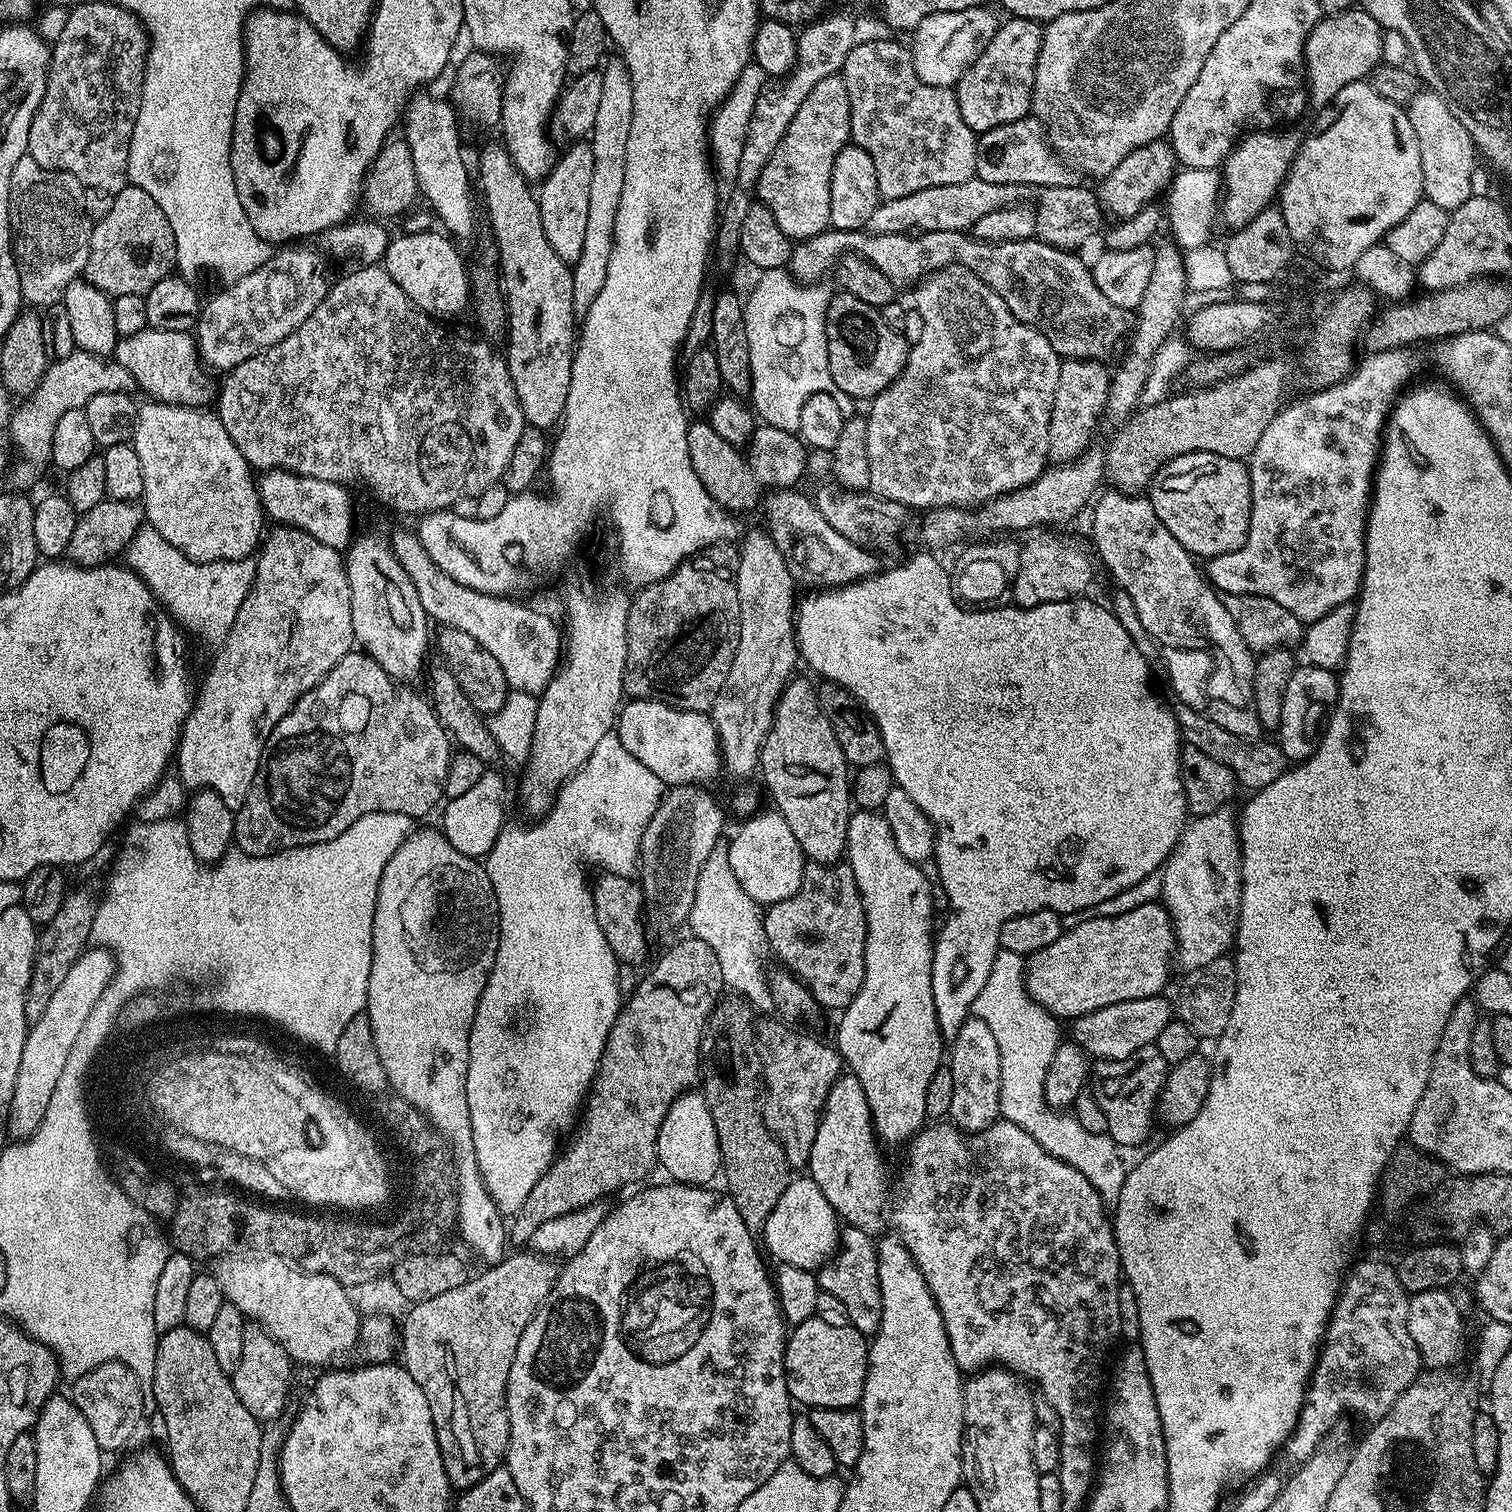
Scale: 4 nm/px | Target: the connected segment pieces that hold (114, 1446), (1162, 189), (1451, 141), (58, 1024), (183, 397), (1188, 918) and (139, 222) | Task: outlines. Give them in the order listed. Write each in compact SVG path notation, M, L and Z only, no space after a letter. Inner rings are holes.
M106 1362L78 1378L71 1385L70 1399L82 1410L82 1418L90 1422L90 1430L94 1430L94 1438L98 1438L98 1446L105 1452L116 1452L140 1428L140 1419L144 1416L146 1398L142 1394L142 1386L125 1364Z
M1161 138L1146 146L1138 146L1138 150L1126 154L1126 158L1122 158L1122 162L1118 162L1118 166L1114 166L1114 170L1110 170L1110 174L1099 181L1099 203L1107 211L1109 208L1116 215L1117 221L1128 220L1134 214L1138 214L1142 206L1163 197L1177 171L1178 161L1167 139Z
M1421 90L1406 105L1410 126L1418 134L1418 154L1422 154L1422 186L1424 199L1442 206L1442 210L1453 212L1462 202L1472 196L1472 175L1478 166L1476 143L1466 134L1466 126L1454 118L1446 98L1431 90Z
M89 947L70 966L70 974L59 984L58 990L50 997L46 1010L29 1027L26 1046L22 1050L22 1062L18 1066L18 1082L14 1082L14 1098L8 1111L6 1127L17 1141L27 1140L38 1130L42 1118L46 1114L46 1106L50 1106L50 1094L54 1094L54 1086L58 1086L58 1077L62 1074L62 1066L66 1066L66 1058L82 1034L82 1026L86 1018L90 1018L90 1010L102 998L106 986L116 975L116 959L107 948Z
M150 327L143 328L143 330L138 334L121 336L119 337L119 339L117 339L114 359L116 359L116 361L118 362L118 366L123 366L123 368L130 373L130 376L134 378L136 382L136 388L139 389L139 391L144 391L145 394L148 395L145 397L151 398L153 401L159 402L161 404L181 404L182 406L186 406L187 408L204 408L205 406L211 405L208 404L211 402L211 400L213 403L213 401L217 399L217 385L215 383L212 385L211 378L213 379L213 377L209 375L209 373L206 371L205 365L202 363L200 359L200 352L196 349L196 338L192 332L179 332L178 330L158 330L157 328Z
M1225 806L1212 814L1189 819L1180 834L1180 840L1168 855L1162 869L1162 886L1159 899L1168 915L1172 917L1176 950L1174 960L1181 964L1184 972L1206 966L1214 958L1225 955L1233 947L1236 939L1236 924L1240 920L1240 899L1242 898L1242 870L1240 869L1240 830L1237 817Z
M129 186L115 193L110 214L95 221L91 229L90 254L82 276L107 296L144 296L158 286L162 278L173 275L176 263L174 232L170 222L166 222L166 214L162 214L158 202L154 202L146 190Z

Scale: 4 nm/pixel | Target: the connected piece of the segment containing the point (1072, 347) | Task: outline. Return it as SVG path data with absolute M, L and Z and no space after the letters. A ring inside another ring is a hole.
M829 228L810 239L799 241L792 249L788 270L801 283L817 283L828 270L836 264L836 258L842 255L856 255L870 262L880 270L892 285L898 290L904 286L913 287L924 277L948 265L960 264L970 269L980 280L986 282L1006 303L1014 318L1018 318L1024 325L1038 330L1054 346L1054 350L1062 358L1070 360L1102 360L1111 361L1116 351L1119 353L1125 347L1126 337L1130 332L1130 320L1126 317L1125 309L1114 306L1110 298L1106 298L1098 290L1092 277L1092 269L1087 263L1072 260L1073 253L1063 248L1055 248L1053 244L1039 238L1030 240L1015 240L1008 243L986 243L977 240L965 231L928 231L917 234L896 233L878 235L867 234L865 231L838 231Z

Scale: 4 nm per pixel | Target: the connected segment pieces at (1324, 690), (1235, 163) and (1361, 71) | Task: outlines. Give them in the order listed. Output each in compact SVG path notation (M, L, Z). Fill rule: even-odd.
M1304 662L1296 667L1294 674L1290 674L1290 682L1286 682L1286 694L1282 694L1282 718L1278 729L1278 743L1285 761L1299 762L1312 757L1324 735L1324 726L1339 693L1340 681L1336 672Z
M1252 130L1241 135L1222 165L1222 199L1218 209L1228 230L1246 226L1277 199L1300 148L1301 133Z
M1351 7L1342 14L1333 16L1324 16L1310 30L1308 41L1304 47L1304 70L1306 73L1306 91L1308 93L1308 104L1313 109L1319 110L1325 108L1337 94L1346 86L1350 86L1359 80L1367 81L1375 70L1377 64L1381 63L1383 54L1383 36L1384 32L1380 23L1363 8Z

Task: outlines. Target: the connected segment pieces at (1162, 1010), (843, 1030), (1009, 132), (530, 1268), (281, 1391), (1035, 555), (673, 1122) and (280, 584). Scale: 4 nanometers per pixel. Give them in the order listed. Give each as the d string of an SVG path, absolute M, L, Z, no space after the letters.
M1161 994L1146 998L1130 998L1130 1002L1114 1002L1114 1006L1102 1006L1102 1010L1094 1010L1085 1016L1075 1017L1071 1021L1071 1043L1087 1052L1089 1057L1101 1060L1121 1060L1130 1058L1134 1050L1142 1050L1142 1046L1155 1044L1158 1033L1166 1022L1174 1019L1174 1008L1169 997Z
M856 810L848 817L848 847L846 849L846 862L852 867L852 873L856 879L856 885L862 898L862 906L866 914L866 926L868 937L864 943L864 977L862 986L858 990L848 1007L843 1009L840 1020L840 1029L836 1032L834 1047L840 1053L840 1059L846 1065L847 1071L862 1082L862 1090L866 1094L866 1102L870 1106L872 1115L872 1127L876 1129L876 1135L885 1145L900 1144L912 1139L926 1124L926 1086L930 1084L930 1078L942 1066L946 1056L946 1041L940 1035L940 1027L936 1021L934 1010L934 998L932 997L932 950L934 947L934 924L932 928L932 887L933 881L926 878L923 867L912 860L902 858L898 846L890 834L890 826L885 822L883 815L876 810Z
M1031 114L1006 126L994 126L977 135L975 174L977 180L1025 186L1036 184L1037 189L1058 186L1075 188L1078 184L1076 176L1078 177L1077 169L1069 166L1057 155L1048 142L1043 124Z
M516 1250L516 1253L505 1255L504 1259L497 1264L485 1267L485 1272L469 1275L468 1280L458 1286L458 1290L446 1290L443 1294L437 1294L435 1298L426 1298L426 1302L418 1302L411 1305L404 1316L404 1329L401 1327L398 1332L398 1340L404 1344L404 1360L402 1367L408 1371L410 1378L422 1386L422 1394L426 1394L426 1402L430 1402L430 1414L434 1418L434 1430L438 1438L438 1446L442 1454L444 1463L444 1473L449 1485L453 1489L463 1490L482 1482L486 1474L490 1474L494 1469L501 1467L508 1450L508 1375L510 1366L514 1362L514 1354L518 1350L518 1342L522 1338L522 1330L530 1326L534 1314L540 1308L540 1303L550 1294L550 1290L556 1285L558 1275L558 1264L555 1259L542 1256L538 1252L531 1250Z
M252 1322L245 1327L242 1338L242 1359L230 1374L232 1385L238 1394L238 1402L254 1414L254 1418L261 1422L276 1422L288 1404L288 1391L292 1388L293 1360L288 1357L286 1350L274 1342L274 1338L265 1332L259 1324Z
M1044 536L1041 540L1032 540L1021 547L1020 555L1010 580L1010 596L1022 608L1033 608L1046 602L1062 602L1083 597L1092 584L1092 564L1080 548L1067 544L1064 540L1055 540Z
M689 1090L673 1102L662 1126L658 1130L656 1159L659 1167L669 1172L673 1181L693 1186L708 1186L722 1172L718 1130L714 1130L714 1118L710 1118L710 1106L706 1106L704 1093Z
M276 526L273 529L272 533L269 531L263 537L262 547L255 557L256 577L252 588L246 594L246 602L242 602L242 606L238 610L238 618L234 618L234 626L230 626L230 634L223 644L219 645L217 652L220 653L213 658L212 665L209 666L208 673L204 676L204 685L201 688L199 685L198 691L195 693L192 713L184 723L184 728L180 732L180 742L176 745L174 753L174 768L181 782L184 783L185 789L207 790L218 794L218 798L222 798L224 805L233 810L242 807L246 802L246 794L254 782L254 774L258 774L260 759L274 726L278 726L278 722L282 722L285 714L302 698L302 694L310 691L344 655L353 651L354 648L352 619L350 618L350 582L345 557L337 549L318 542L318 538L306 534L301 528Z

